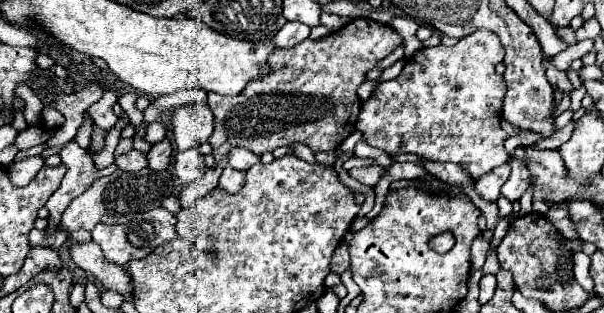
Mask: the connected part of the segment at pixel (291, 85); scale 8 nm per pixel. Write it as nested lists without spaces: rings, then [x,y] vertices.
[[[355,19],[325,39],[305,39],[291,49],[277,47],[267,59],[271,73],[251,81],[243,93],[235,97],[209,93],[207,105],[215,115],[215,131],[209,141],[215,167],[207,169],[203,179],[183,187],[179,193],[181,207],[191,207],[197,199],[217,187],[219,175],[227,165],[227,153],[233,147],[245,147],[255,155],[291,143],[303,143],[313,153],[335,151],[355,129],[361,111],[361,101],[355,91],[363,83],[365,73],[383,57],[393,53],[401,43],[403,37],[391,27],[371,19]]]

